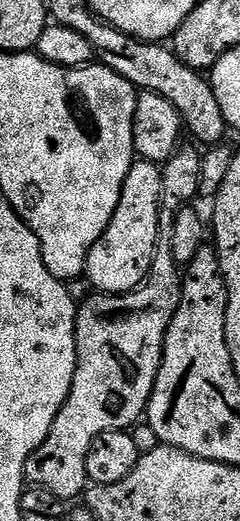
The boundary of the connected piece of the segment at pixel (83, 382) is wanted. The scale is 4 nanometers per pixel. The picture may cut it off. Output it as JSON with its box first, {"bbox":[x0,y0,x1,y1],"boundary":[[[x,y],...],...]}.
{"bbox":[24,145,202,501],"boundary":[[[187,145],[181,146],[169,159],[162,165],[160,176],[162,177],[162,193],[160,194],[160,236],[156,242],[156,256],[152,262],[152,272],[148,274],[147,279],[136,288],[135,291],[128,291],[124,295],[105,295],[103,293],[89,294],[88,298],[83,303],[79,304],[76,313],[76,372],[74,373],[74,381],[72,382],[72,388],[68,394],[68,400],[62,405],[62,409],[58,413],[58,417],[54,417],[54,425],[50,425],[50,433],[46,437],[46,441],[42,441],[42,445],[38,445],[38,449],[30,457],[30,461],[26,461],[26,473],[24,474],[25,480],[33,488],[49,491],[54,493],[54,497],[65,501],[71,501],[85,494],[86,486],[89,482],[88,474],[86,473],[86,457],[90,453],[90,445],[94,445],[94,441],[102,433],[107,431],[128,431],[133,425],[141,422],[142,416],[148,409],[148,398],[152,395],[152,390],[156,384],[156,378],[158,377],[158,369],[160,368],[160,362],[164,356],[164,338],[168,332],[168,326],[170,321],[174,317],[174,313],[178,309],[180,304],[180,289],[182,286],[182,271],[181,268],[174,261],[174,253],[172,252],[172,246],[170,245],[170,237],[174,233],[174,217],[180,212],[181,207],[185,206],[192,198],[197,198],[200,195],[200,178],[202,177],[202,155],[201,152],[195,146],[187,147]]]}

